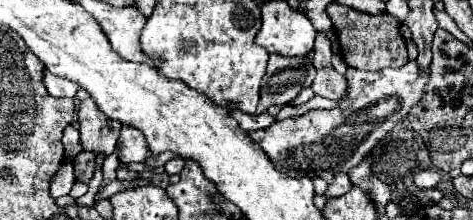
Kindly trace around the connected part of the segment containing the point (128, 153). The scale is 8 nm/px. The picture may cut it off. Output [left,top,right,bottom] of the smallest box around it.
[118,126,150,164]

